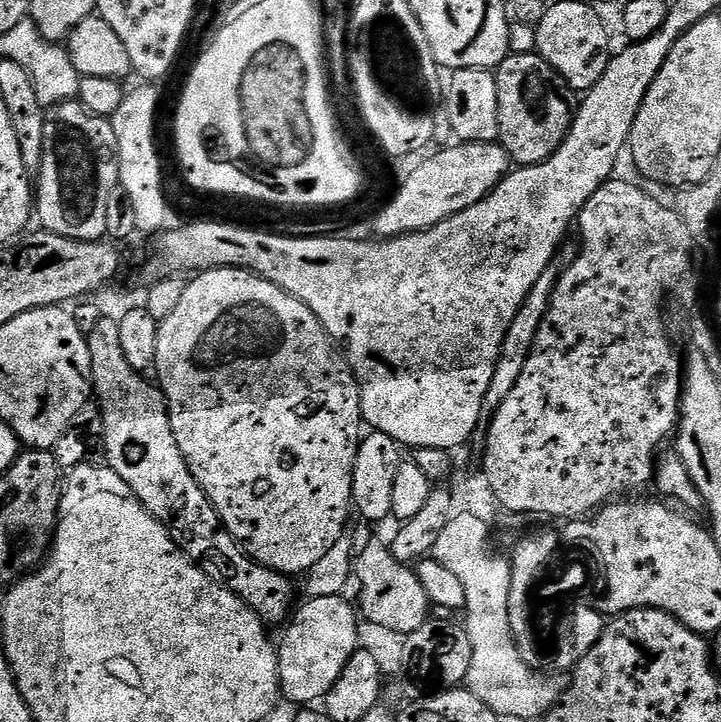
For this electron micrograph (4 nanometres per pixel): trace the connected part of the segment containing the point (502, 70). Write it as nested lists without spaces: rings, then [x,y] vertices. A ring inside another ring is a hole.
[[[536,52],[510,54],[495,69],[498,82],[498,126],[499,143],[508,151],[513,165],[537,164],[548,160],[566,138],[572,128],[574,104],[568,101],[568,83],[560,77],[558,70],[550,66]]]

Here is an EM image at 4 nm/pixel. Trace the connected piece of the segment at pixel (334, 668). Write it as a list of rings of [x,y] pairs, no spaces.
[[[336,594],[326,598],[305,599],[303,603],[301,608],[299,605],[295,609],[290,623],[283,629],[284,637],[278,640],[278,674],[285,701],[288,699],[292,704],[300,704],[296,706],[312,706],[315,700],[316,703],[323,701],[330,686],[338,682],[338,674],[346,670],[346,662],[350,662],[360,647],[361,621],[353,601],[351,604]]]

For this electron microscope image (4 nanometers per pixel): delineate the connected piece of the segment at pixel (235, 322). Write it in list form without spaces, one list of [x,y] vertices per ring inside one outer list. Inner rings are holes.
[[[209,268],[207,272],[193,275],[188,280],[186,295],[179,300],[170,318],[159,321],[159,326],[158,358],[154,376],[168,400],[168,417],[174,430],[174,442],[178,442],[178,450],[182,450],[182,458],[190,474],[194,474],[198,486],[220,515],[224,528],[256,563],[285,574],[308,573],[314,562],[319,562],[326,555],[326,550],[330,550],[330,546],[334,546],[334,542],[338,542],[338,538],[345,535],[348,512],[350,516],[353,511],[354,458],[362,439],[360,383],[348,367],[348,361],[342,355],[341,349],[329,336],[322,322],[318,322],[316,315],[301,300],[246,268]]]

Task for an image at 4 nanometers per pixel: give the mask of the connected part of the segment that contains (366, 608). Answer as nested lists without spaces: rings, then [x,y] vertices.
[[[376,540],[368,543],[361,553],[357,553],[352,574],[362,586],[358,610],[365,621],[404,635],[427,623],[430,616],[428,611],[432,608],[428,595],[418,581],[415,569],[398,562],[387,543],[382,544]]]

